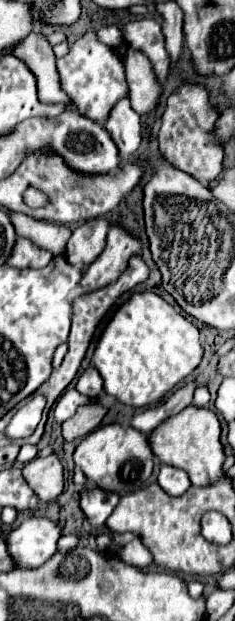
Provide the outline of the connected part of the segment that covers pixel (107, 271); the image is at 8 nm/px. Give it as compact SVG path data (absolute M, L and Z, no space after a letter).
M111 224L105 250L97 256L93 264L89 264L81 278L81 294L89 294L91 290L101 290L111 282L117 282L119 274L127 270L129 258L139 254L141 254L139 238L133 236L121 224Z

